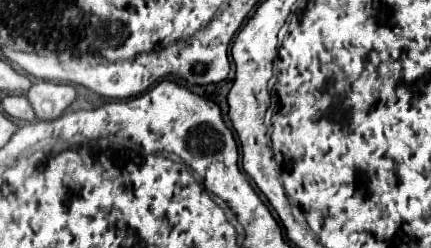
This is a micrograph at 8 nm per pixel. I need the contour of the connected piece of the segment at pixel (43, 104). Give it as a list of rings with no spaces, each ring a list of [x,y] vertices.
[[[40,81],[26,93],[38,119],[58,119],[78,97],[74,85]]]

